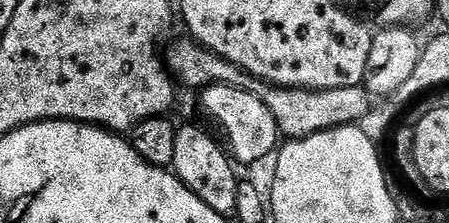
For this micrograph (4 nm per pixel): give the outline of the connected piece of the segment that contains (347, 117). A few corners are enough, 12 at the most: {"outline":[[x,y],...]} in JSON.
{"outline":[[198,42],[165,55],[180,86],[248,90],[280,134],[305,138],[362,122],[366,86],[281,88],[249,76]]}

